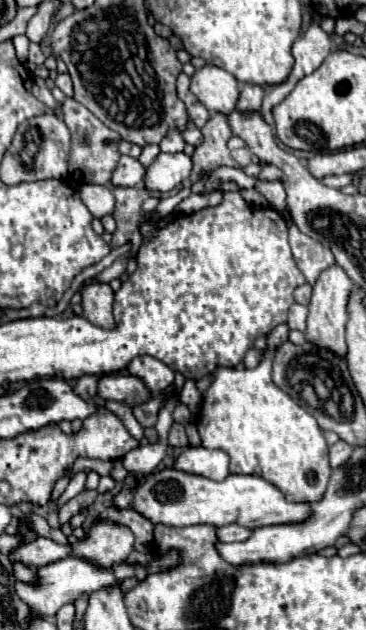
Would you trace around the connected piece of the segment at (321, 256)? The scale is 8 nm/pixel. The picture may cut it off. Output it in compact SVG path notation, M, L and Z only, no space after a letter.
M292 222L288 224L288 238L298 268L306 276L308 284L314 284L318 274L334 264L332 252L326 246L322 246L318 240L312 240L310 236L302 234Z

